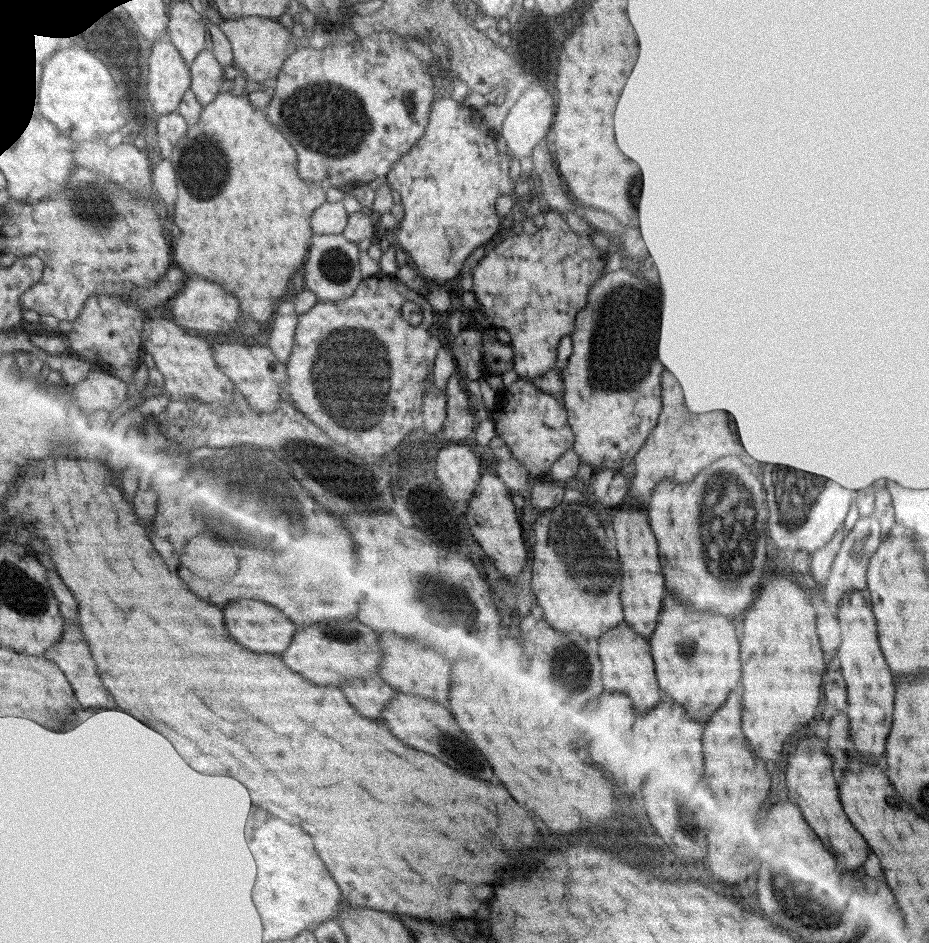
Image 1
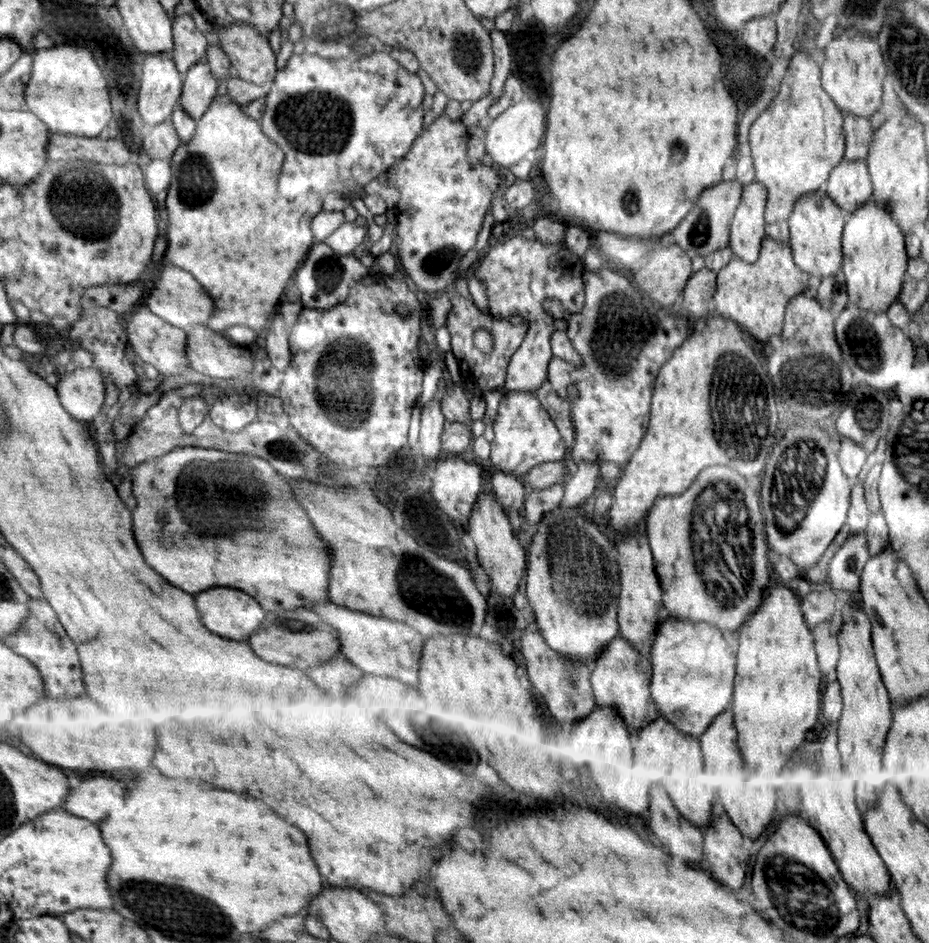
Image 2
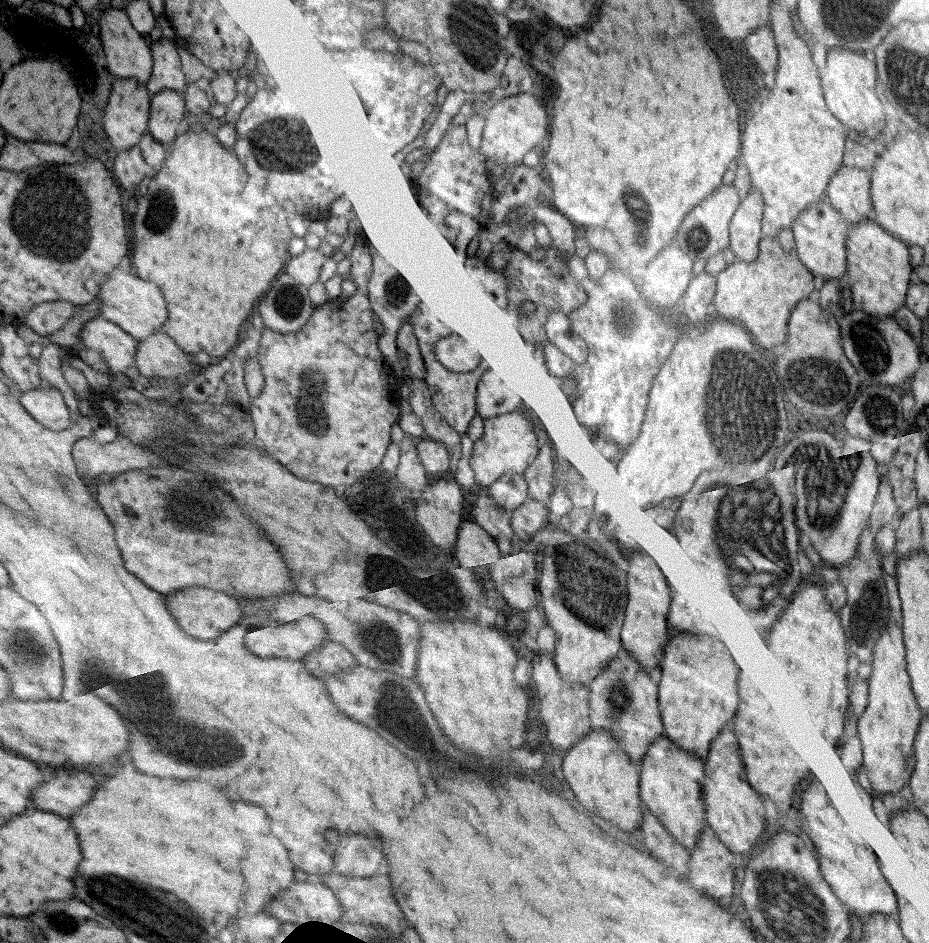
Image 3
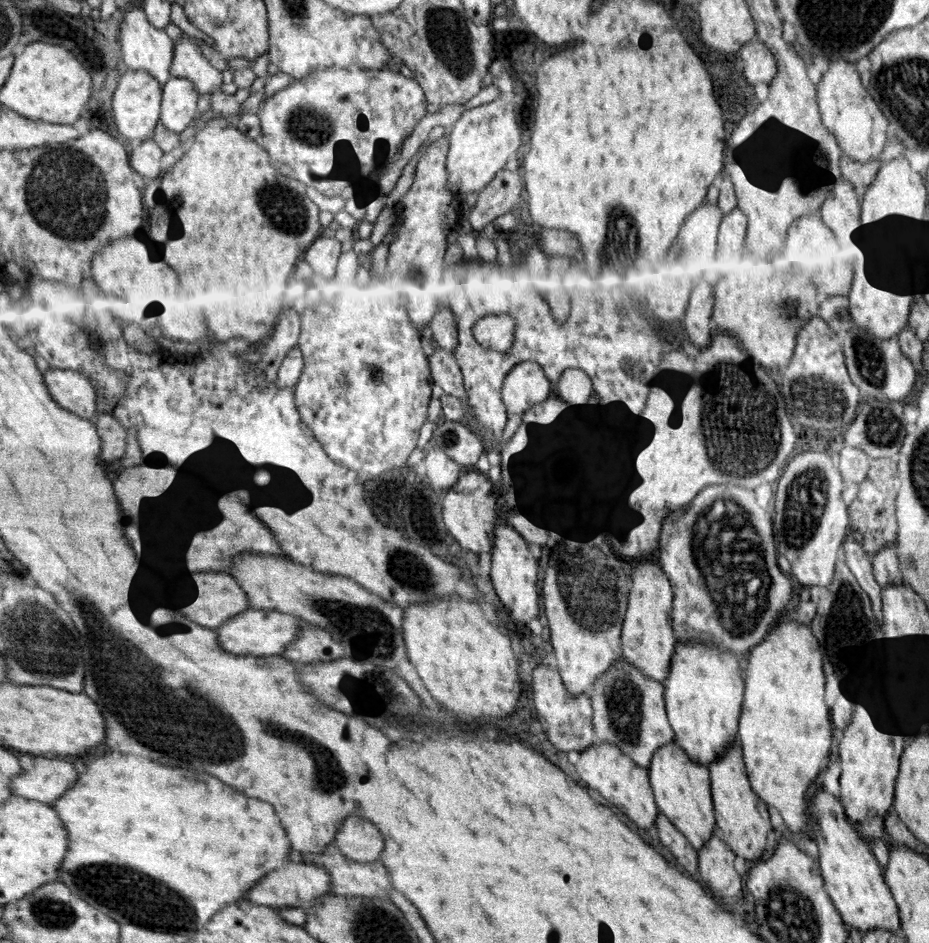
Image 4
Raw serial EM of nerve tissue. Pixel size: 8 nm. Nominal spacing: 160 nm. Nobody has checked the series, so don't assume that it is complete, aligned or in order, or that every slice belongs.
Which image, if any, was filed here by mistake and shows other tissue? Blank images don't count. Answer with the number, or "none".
none

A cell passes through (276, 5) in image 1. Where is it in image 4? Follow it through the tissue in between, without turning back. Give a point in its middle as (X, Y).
(220, 0)

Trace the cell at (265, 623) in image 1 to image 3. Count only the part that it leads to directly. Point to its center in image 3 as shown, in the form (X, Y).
(206, 614)

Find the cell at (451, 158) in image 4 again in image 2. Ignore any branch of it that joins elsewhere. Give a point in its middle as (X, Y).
(520, 129)

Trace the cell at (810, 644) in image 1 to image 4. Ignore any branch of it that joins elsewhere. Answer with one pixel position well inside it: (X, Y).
(786, 728)

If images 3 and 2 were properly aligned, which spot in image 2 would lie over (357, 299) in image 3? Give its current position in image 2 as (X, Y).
(386, 277)

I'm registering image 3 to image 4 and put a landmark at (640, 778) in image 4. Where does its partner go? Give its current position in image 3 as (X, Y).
(626, 788)

